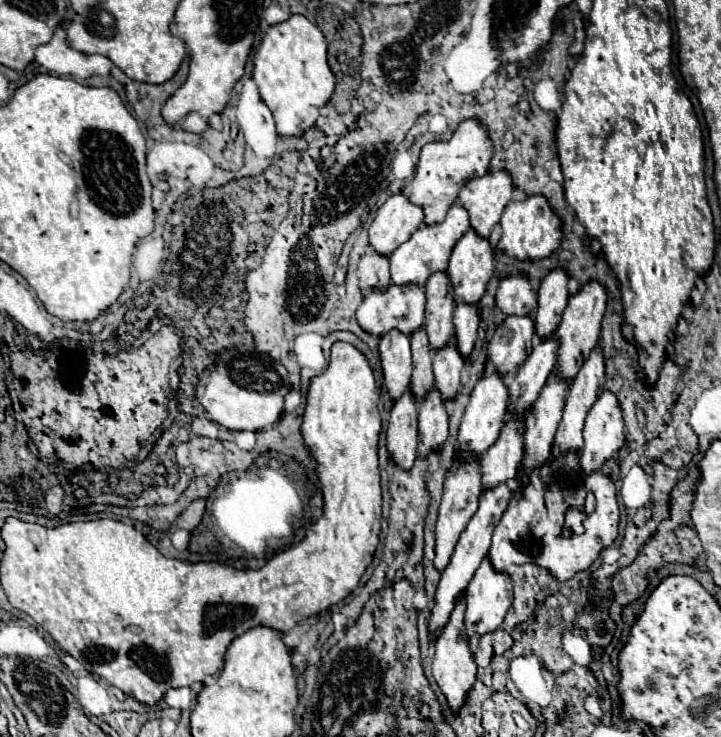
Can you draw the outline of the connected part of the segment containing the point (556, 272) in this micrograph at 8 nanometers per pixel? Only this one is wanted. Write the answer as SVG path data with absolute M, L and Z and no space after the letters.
M557 267L541 281L539 305L535 311L535 327L541 337L551 335L561 323L561 315L569 297L567 279L567 271Z

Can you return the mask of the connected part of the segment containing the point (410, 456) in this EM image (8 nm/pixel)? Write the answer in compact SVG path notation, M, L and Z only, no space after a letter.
M411 389L395 401L387 427L387 449L393 461L401 469L411 469L417 457L419 445L419 421L417 421L417 405Z

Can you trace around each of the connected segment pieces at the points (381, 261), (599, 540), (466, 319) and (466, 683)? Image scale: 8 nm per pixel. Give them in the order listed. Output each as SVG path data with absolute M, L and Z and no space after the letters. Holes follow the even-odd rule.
M369 251L361 257L359 263L359 285L363 289L363 293L367 293L371 287L379 287L385 289L385 285L391 283L391 275L389 275L389 257Z
M571 449L565 455L551 455L543 465L535 467L527 475L527 483L523 483L523 469L519 469L515 481L519 487L513 491L509 507L493 531L493 543L489 549L493 569L507 571L511 563L533 563L545 569L553 579L567 581L575 573L589 569L599 553L617 539L619 505L615 497L615 485L603 473L585 473L579 465L577 451ZM587 493L595 495L597 505L595 511L583 519L585 533L565 537L565 515L569 509L583 511Z
M459 303L455 307L453 323L455 323L455 337L457 337L457 343L459 343L459 353L463 357L469 357L469 353L473 351L473 343L477 339L477 327L479 327L477 305Z
M459 597L455 601L455 609L451 611L449 621L437 635L435 655L433 655L433 677L435 677L437 685L441 687L443 695L447 697L453 711L459 711L459 707L463 705L467 691L475 683L475 673L477 673L477 665L475 665L475 657L469 647L469 637L465 633L465 599Z

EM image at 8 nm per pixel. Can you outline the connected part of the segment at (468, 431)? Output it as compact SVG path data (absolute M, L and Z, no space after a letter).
M485 371L483 377L477 381L471 393L471 401L465 409L457 437L459 441L457 449L473 449L473 453L485 453L499 437L499 431L507 415L507 407L509 407L509 389L505 385L505 375L499 371Z

